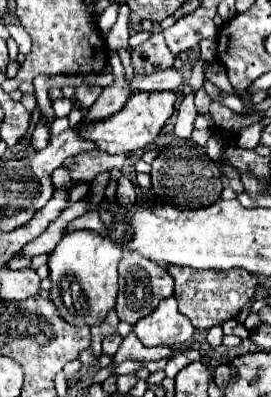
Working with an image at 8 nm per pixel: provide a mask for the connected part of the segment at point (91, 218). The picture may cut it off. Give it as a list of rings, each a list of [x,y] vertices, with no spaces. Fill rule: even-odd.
[[[86,212],[84,216],[80,216],[80,218],[76,218],[74,222],[70,222],[70,226],[68,226],[68,230],[84,230],[84,228],[106,234],[106,226],[102,224],[98,212]]]

